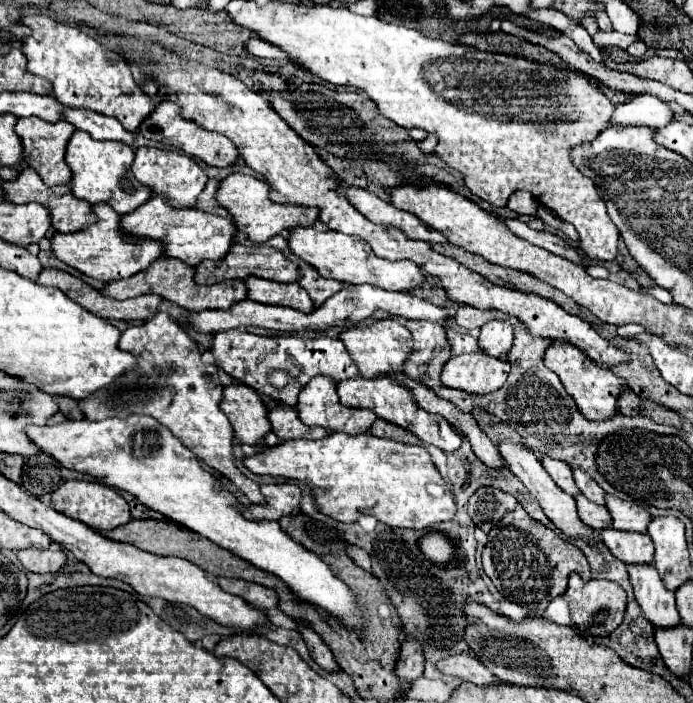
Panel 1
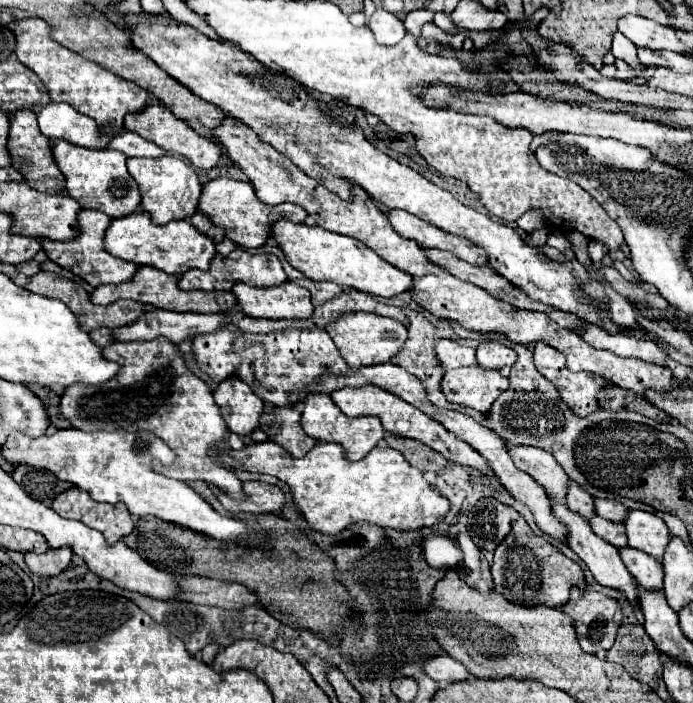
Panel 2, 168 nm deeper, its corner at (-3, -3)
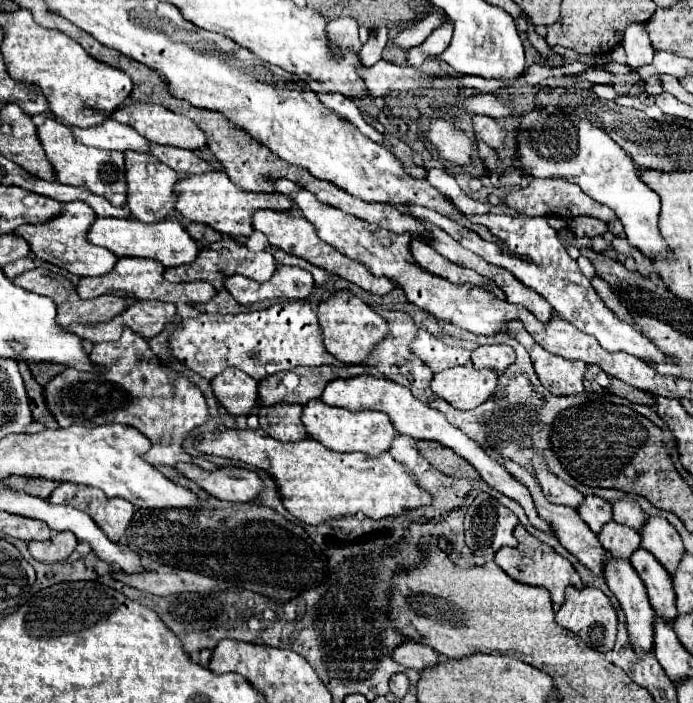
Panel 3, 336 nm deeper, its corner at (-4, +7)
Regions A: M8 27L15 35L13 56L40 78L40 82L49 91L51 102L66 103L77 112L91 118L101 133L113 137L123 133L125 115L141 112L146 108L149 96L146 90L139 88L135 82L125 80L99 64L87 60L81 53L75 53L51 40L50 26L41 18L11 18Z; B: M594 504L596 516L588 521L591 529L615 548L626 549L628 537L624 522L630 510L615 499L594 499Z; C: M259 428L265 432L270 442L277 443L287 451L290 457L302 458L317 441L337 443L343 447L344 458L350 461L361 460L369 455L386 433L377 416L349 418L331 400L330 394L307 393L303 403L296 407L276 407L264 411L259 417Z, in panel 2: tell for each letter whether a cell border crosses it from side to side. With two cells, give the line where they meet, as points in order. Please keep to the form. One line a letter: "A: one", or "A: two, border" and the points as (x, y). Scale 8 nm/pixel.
A: one
B: two, border (596, 515), (600, 515), (610, 521), (623, 523)
C: two, border (300, 407), (300, 426), (316, 441)

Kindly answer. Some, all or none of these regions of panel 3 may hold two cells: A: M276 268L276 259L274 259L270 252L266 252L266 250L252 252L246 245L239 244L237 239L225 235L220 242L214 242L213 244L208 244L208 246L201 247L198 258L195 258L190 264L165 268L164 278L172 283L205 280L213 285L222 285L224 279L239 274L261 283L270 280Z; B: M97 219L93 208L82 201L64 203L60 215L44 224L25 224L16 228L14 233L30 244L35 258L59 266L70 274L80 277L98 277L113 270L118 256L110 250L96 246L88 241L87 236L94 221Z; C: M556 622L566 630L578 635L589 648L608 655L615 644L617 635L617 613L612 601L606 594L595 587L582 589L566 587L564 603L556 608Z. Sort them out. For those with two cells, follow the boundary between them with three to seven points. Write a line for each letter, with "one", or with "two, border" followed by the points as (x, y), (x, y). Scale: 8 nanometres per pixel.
A: one
B: one
C: one

